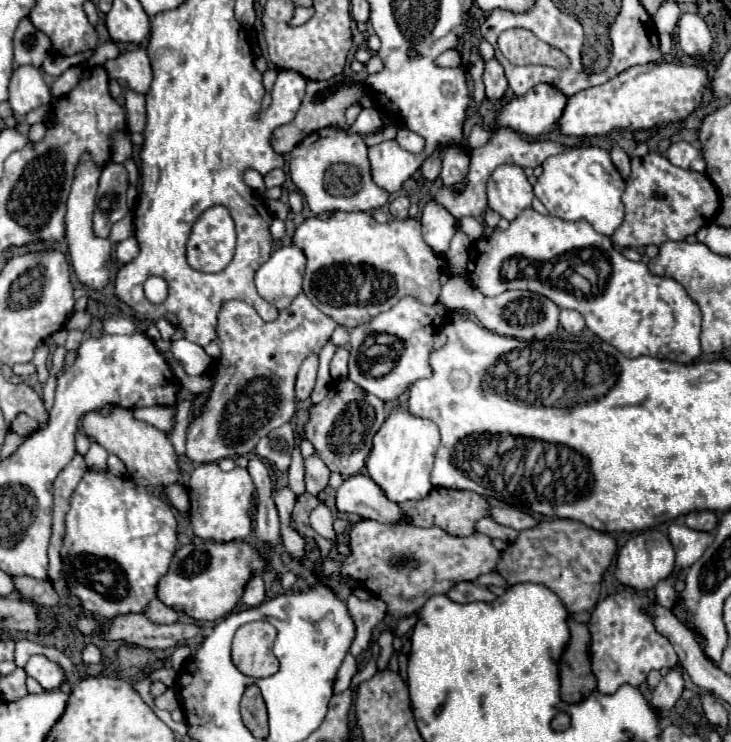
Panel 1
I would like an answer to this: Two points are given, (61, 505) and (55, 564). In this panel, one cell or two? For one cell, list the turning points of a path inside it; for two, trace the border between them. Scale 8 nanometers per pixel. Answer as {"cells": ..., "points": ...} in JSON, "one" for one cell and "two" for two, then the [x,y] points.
{"cells":"one","points":[[54,560]]}

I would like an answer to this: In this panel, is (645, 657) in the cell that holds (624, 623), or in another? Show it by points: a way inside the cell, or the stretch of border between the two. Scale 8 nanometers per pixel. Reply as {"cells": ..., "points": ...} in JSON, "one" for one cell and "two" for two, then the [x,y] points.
{"cells":"one","points":[[634,661]]}

